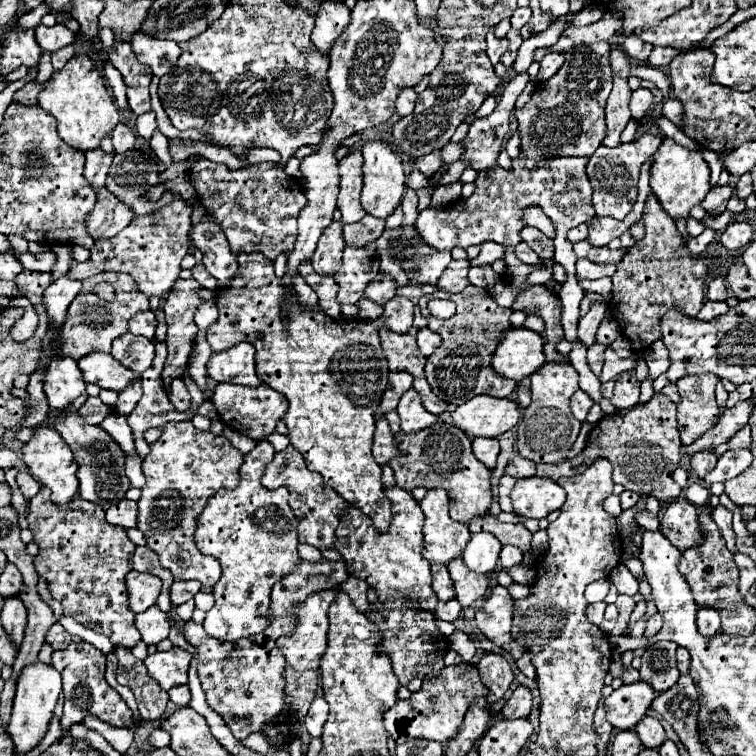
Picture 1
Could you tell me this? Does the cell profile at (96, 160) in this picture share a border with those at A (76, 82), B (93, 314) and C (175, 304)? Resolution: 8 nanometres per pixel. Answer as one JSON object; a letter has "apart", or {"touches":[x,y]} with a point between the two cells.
{"A":{"touches":[91,149]},"B":"apart","C":"apart"}

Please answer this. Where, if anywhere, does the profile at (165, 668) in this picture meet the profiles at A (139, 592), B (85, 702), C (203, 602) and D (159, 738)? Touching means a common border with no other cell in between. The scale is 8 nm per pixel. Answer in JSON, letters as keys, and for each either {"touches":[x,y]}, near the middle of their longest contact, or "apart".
{"A":"apart","B":"apart","C":"apart","D":"apart"}

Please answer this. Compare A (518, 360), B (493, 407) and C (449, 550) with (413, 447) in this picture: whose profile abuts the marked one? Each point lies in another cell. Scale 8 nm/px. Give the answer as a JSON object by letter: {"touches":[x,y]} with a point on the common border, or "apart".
{"A":"apart","B":{"touches":[462,430]},"C":{"touches":[449,505]}}

